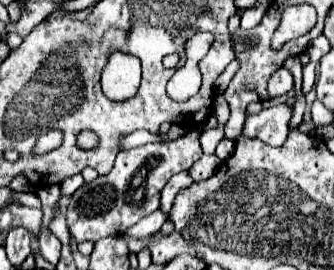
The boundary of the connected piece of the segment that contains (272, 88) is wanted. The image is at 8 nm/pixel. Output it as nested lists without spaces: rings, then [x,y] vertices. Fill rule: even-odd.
[[[280,68],[272,74],[270,82],[268,82],[268,94],[272,98],[278,98],[278,96],[284,96],[288,94],[290,90],[294,88],[294,78],[286,78],[286,68]]]

